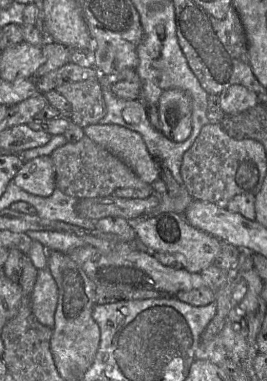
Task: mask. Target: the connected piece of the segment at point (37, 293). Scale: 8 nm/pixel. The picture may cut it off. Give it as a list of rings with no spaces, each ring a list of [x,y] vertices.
[[[48,268],[39,269],[31,295],[33,313],[40,323],[54,327],[55,311],[58,301],[57,284]]]

